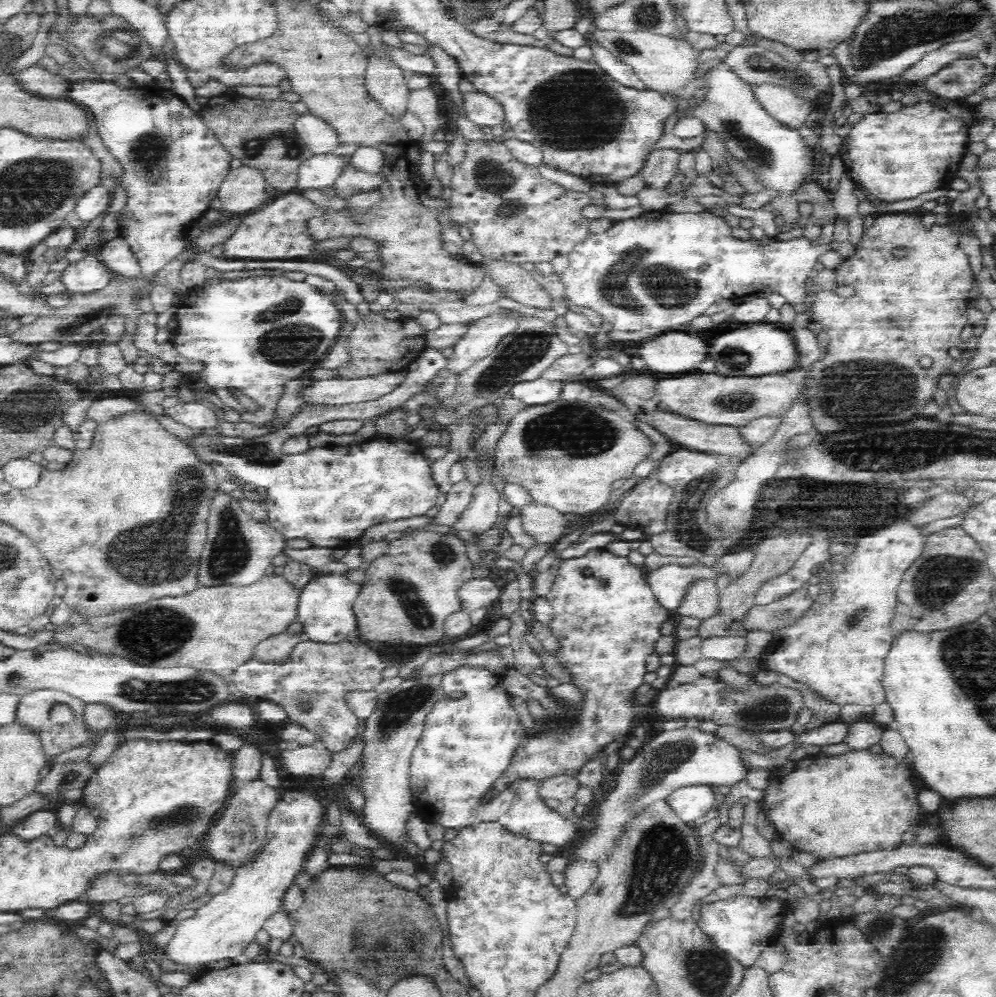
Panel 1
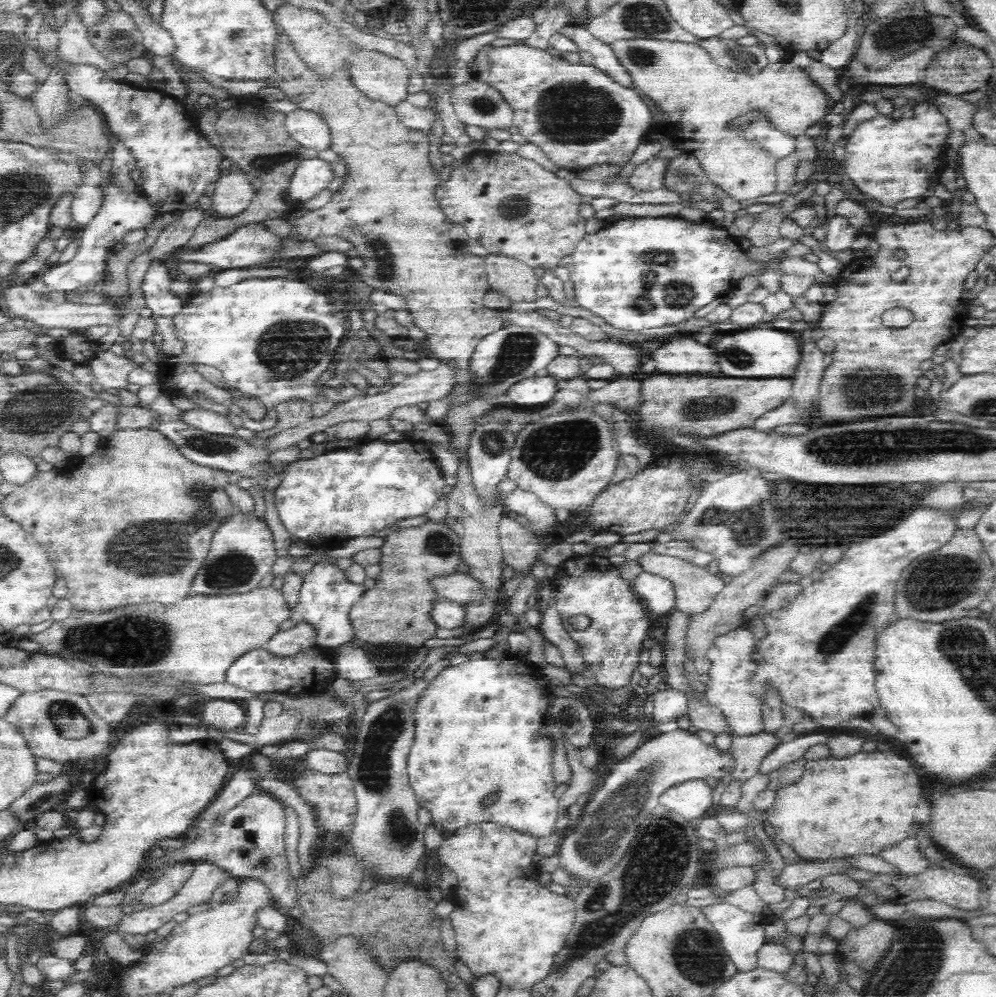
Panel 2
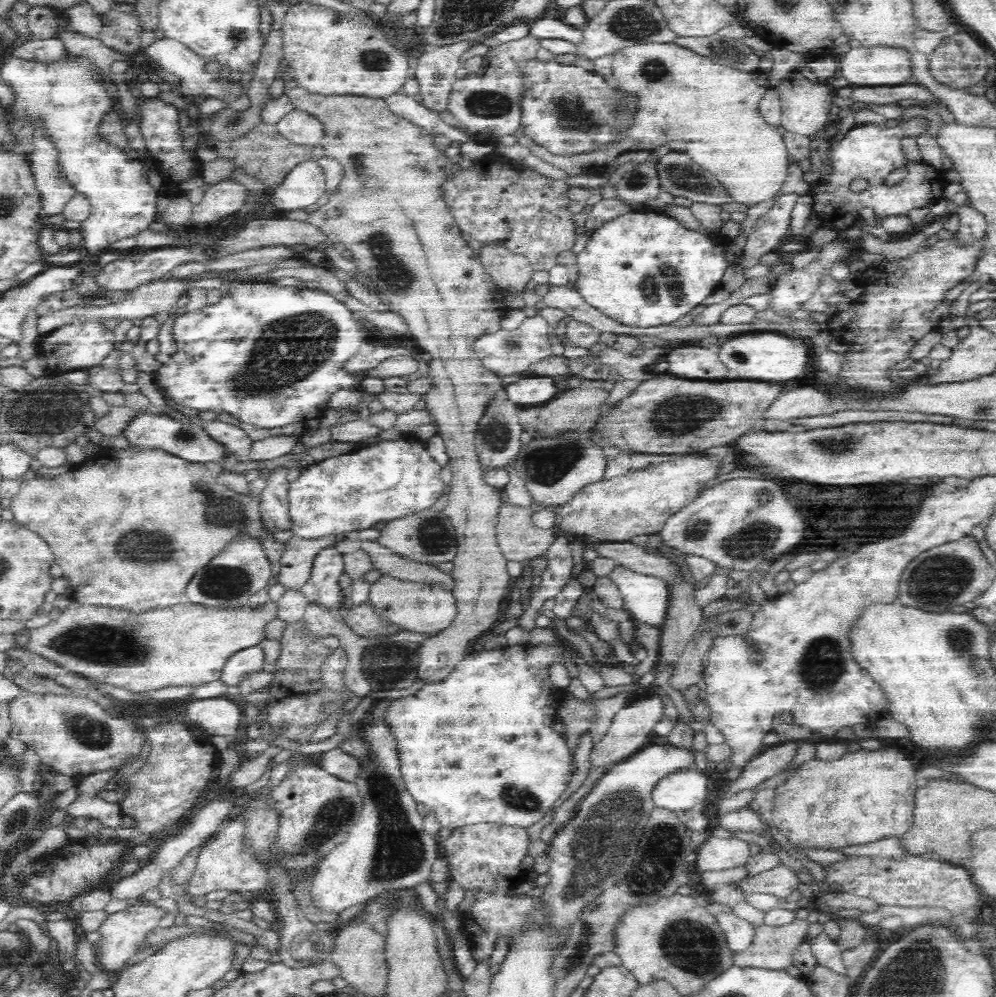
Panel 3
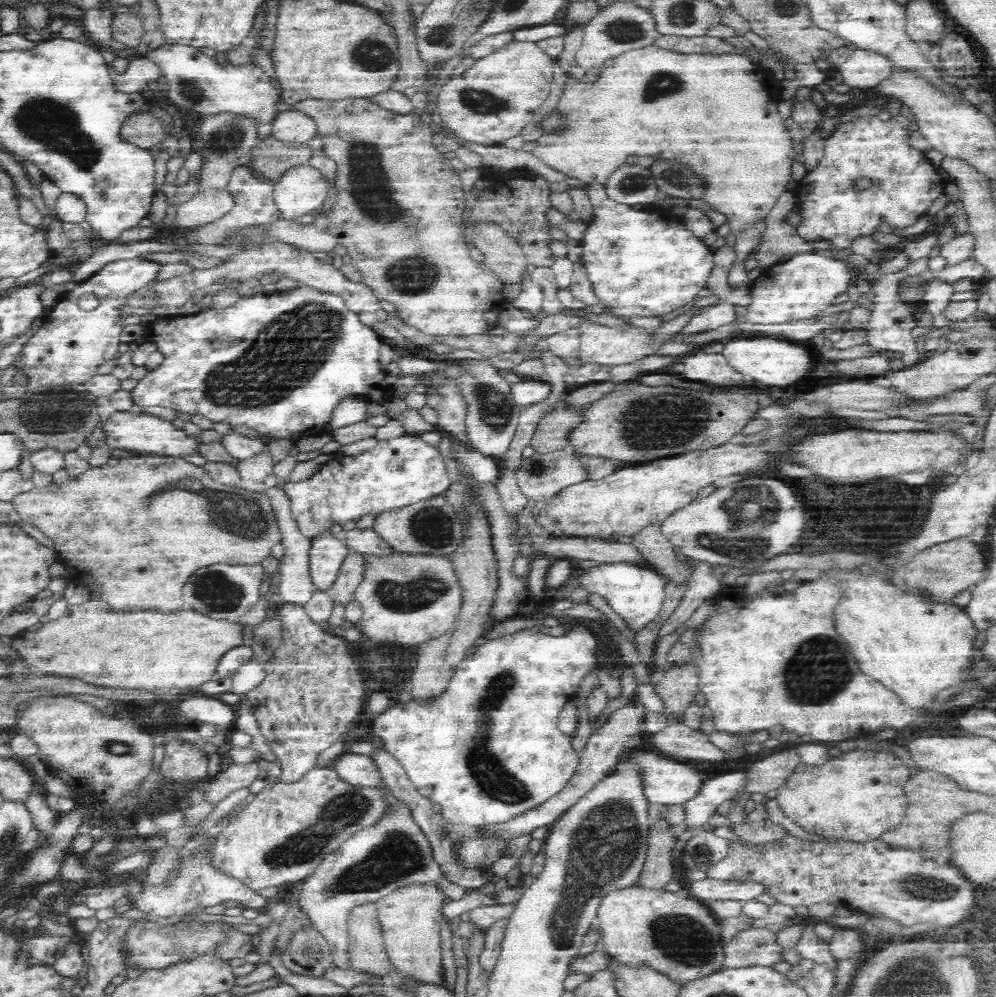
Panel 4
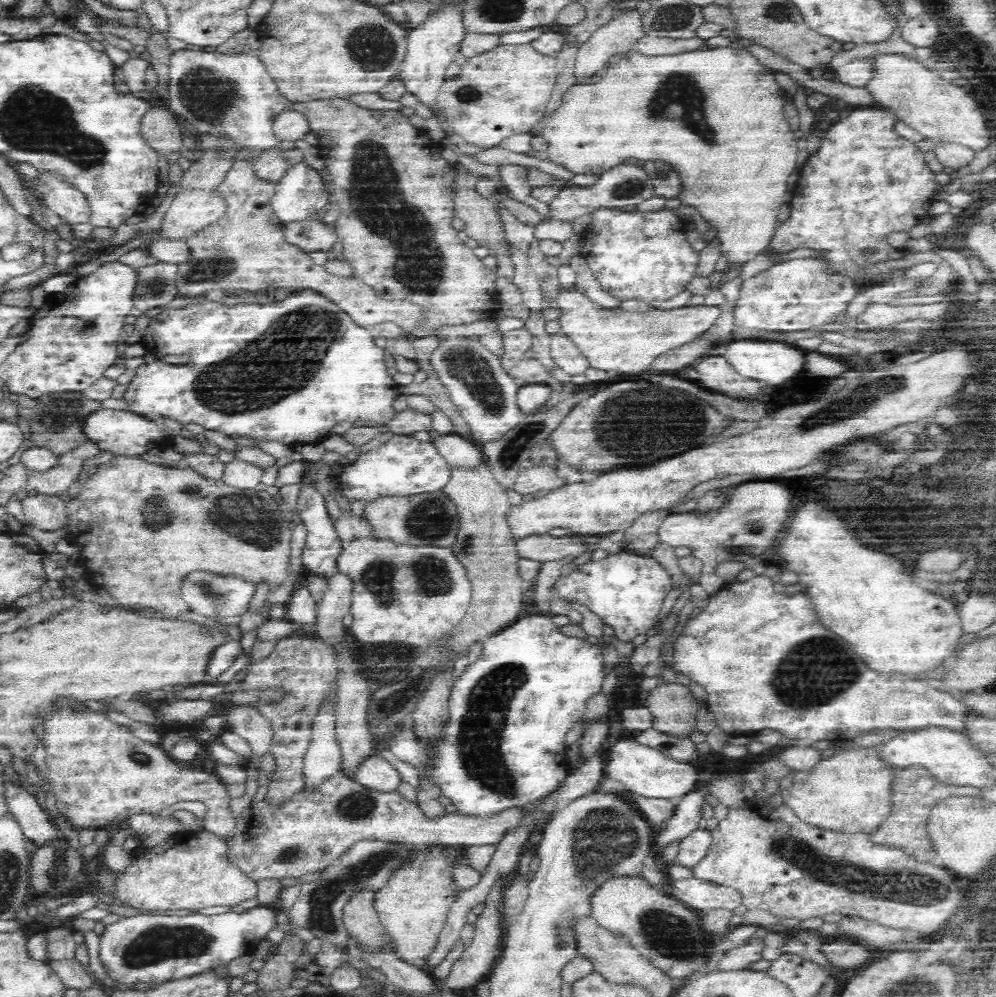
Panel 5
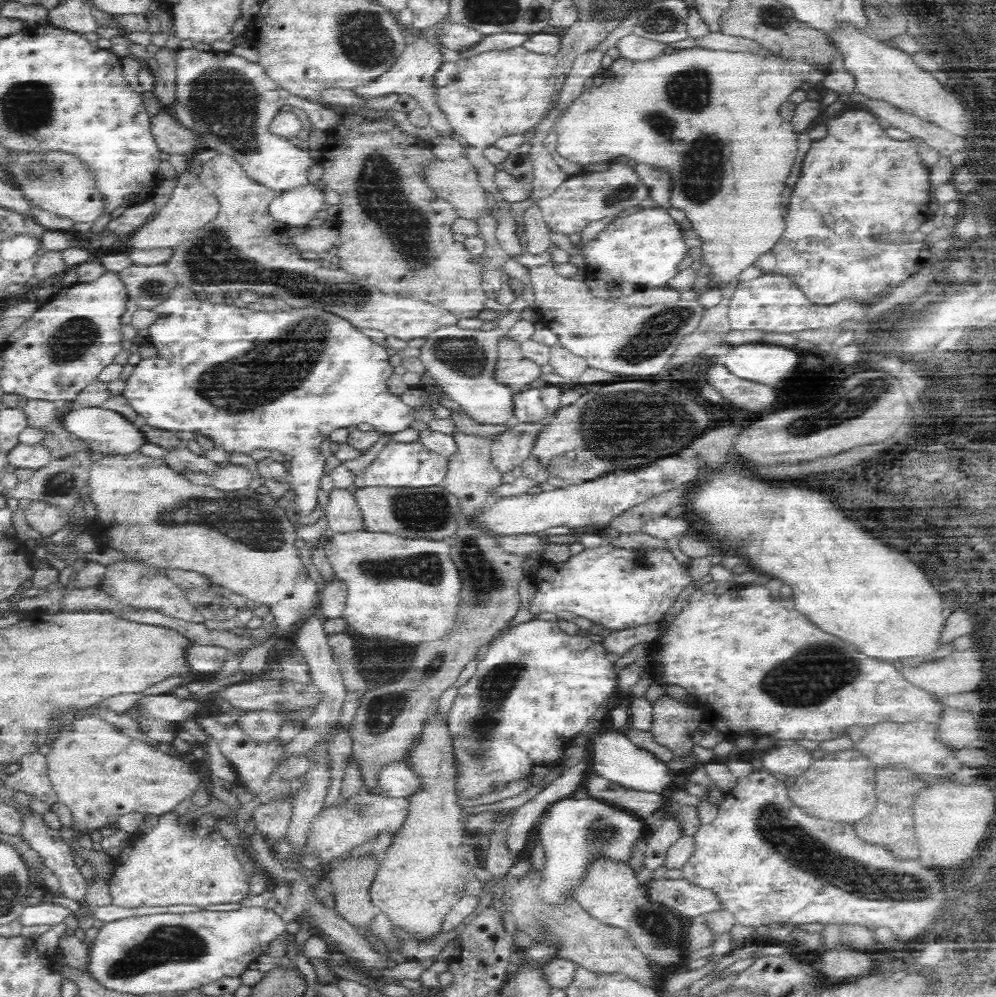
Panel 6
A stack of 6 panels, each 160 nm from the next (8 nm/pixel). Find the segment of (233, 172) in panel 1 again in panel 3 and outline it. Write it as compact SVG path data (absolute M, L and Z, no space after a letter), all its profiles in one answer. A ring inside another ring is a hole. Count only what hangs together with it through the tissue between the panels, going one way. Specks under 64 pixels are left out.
M230 179L210 185L191 210L191 224L212 224L241 210L247 197L244 185Z

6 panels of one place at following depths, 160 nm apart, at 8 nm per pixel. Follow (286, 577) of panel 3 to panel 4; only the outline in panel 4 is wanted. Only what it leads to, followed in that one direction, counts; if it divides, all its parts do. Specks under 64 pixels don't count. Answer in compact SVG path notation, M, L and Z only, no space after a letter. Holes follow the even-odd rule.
M274 486L265 491L271 498L276 520L279 522L280 531L282 531L283 556L280 564L280 584L278 594L282 597L282 602L296 606L304 607L312 597L315 591L314 583L309 575L308 549L311 547L311 538L303 536L297 527L294 515L291 511L289 498L282 487Z

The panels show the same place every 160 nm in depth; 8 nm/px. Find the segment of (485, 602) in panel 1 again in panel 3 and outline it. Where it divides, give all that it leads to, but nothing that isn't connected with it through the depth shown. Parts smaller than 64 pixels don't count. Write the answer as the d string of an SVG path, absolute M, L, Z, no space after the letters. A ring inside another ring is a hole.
M360 541L360 549L369 554L373 568L382 575L393 575L400 580L421 583L442 583L453 588L453 578L436 566L406 559L382 546L378 541Z

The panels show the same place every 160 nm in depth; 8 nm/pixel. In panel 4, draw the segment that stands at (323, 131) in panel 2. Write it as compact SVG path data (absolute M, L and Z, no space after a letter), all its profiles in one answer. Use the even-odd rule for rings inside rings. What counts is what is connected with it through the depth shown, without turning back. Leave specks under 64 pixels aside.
M288 110L274 120L271 136L285 143L307 145L316 136L316 124L306 114Z

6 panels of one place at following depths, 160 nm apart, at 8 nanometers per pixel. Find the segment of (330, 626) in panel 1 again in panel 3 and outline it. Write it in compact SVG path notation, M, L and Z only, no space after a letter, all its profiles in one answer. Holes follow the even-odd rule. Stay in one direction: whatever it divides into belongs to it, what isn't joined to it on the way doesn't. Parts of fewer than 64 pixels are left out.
M334 545L322 549L314 559L311 575L301 592L311 604L320 604L339 614L347 594L338 585L340 576L344 574L343 568L343 554Z

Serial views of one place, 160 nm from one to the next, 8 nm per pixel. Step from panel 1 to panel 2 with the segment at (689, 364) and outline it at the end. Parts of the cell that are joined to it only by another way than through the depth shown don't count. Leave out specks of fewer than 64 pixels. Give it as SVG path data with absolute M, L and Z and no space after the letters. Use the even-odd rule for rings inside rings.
M676 338L658 348L652 356L660 372L676 372L678 376L720 374L720 370L714 370L717 368L716 352L692 338Z

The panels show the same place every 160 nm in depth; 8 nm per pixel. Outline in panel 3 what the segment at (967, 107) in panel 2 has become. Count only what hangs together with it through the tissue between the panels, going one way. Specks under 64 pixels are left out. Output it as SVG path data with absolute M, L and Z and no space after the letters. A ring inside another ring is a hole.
M912 81L896 86L853 88L851 99L856 102L887 105L900 102L900 100L906 100L906 98L913 98L914 100L922 100L922 102L937 102L940 105L939 100L933 98L931 92Z

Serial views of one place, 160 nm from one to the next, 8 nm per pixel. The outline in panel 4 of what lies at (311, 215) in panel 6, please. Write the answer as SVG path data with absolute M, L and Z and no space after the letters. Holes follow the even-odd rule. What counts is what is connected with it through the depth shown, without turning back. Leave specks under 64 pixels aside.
M309 162L291 168L274 182L273 199L282 219L296 220L300 216L320 213L324 208L324 200L329 192L329 182Z

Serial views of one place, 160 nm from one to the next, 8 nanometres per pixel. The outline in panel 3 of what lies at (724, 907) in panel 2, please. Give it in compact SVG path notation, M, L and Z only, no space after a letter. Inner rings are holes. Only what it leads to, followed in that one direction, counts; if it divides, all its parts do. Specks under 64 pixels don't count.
M715 910L717 924L727 936L728 948L731 951L741 951L751 945L754 936L754 926L748 921L737 917L733 912Z

